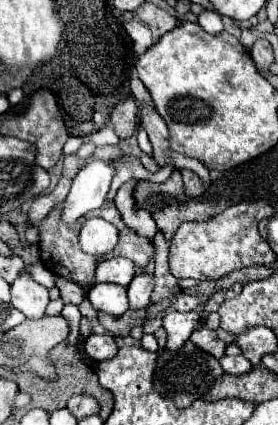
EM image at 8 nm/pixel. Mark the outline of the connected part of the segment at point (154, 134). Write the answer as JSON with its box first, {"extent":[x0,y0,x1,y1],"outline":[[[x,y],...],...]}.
{"extent":[139,102,211,190],"outline":[[[143,102],[139,104],[139,124],[145,128],[151,144],[153,144],[153,158],[159,166],[171,162],[177,170],[183,170],[183,168],[189,168],[193,170],[203,182],[205,182],[205,188],[208,190],[209,184],[211,184],[211,178],[209,178],[209,170],[199,162],[199,160],[193,160],[193,158],[187,158],[183,154],[177,154],[169,148],[169,132],[167,132],[167,124],[165,120],[157,114],[157,110],[153,106],[149,106],[149,102]]]}

